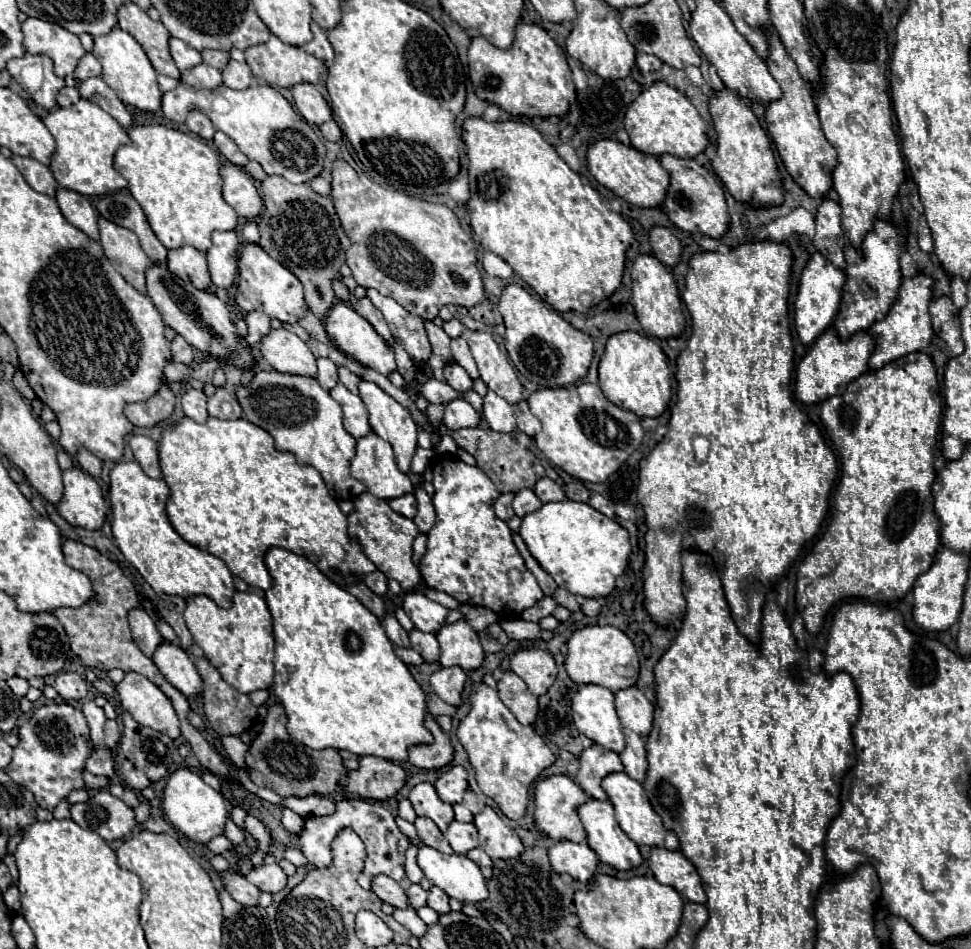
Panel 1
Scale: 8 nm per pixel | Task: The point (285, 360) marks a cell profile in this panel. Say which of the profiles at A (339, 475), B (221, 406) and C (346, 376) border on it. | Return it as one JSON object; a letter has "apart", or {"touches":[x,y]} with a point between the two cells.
{"A":{"touches":[289,373]},"B":"apart","C":"apart"}

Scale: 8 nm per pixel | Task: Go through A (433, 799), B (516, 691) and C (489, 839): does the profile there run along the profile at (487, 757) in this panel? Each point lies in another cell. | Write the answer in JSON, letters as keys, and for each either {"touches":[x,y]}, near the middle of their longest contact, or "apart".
{"A":"apart","B":{"touches":[511,711]},"C":{"touches":[500,813]}}

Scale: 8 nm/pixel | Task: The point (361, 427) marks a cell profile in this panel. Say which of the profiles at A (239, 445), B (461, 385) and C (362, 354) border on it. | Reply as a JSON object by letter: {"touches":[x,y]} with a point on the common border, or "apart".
{"A":"apart","B":"apart","C":"apart"}

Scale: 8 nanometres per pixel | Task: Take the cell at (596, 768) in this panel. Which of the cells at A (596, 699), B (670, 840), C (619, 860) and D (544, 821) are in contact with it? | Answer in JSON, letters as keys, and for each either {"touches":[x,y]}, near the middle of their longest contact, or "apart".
{"A":{"touches":[605,748]},"B":{"touches":[603,778]},"C":{"touches":[598,799]},"D":{"touches":[581,787]}}

